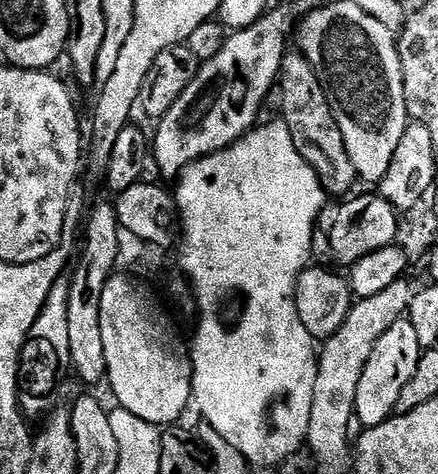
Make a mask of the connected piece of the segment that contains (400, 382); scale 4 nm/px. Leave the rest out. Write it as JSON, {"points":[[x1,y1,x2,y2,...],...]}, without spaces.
{"points":[[407,318,394,322,394,326,378,338,374,351,370,353,370,362,366,362,366,370,362,370,362,382,358,382,355,419,361,429,373,428,392,419,402,389,418,370,421,351,418,334]]}

